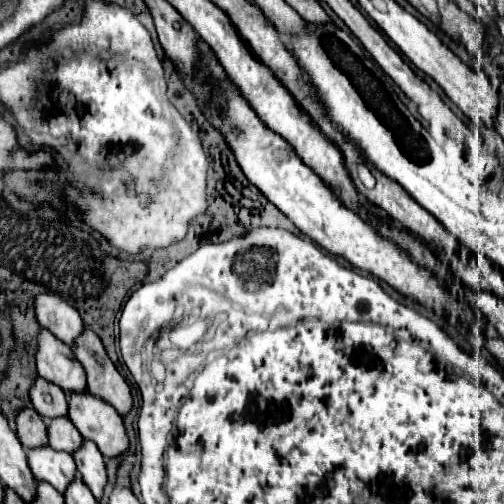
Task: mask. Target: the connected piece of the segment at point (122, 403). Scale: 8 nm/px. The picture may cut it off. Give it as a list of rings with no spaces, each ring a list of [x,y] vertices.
[[[84,329],[74,341],[74,355],[86,371],[86,387],[92,395],[112,403],[120,415],[126,415],[132,407],[130,387],[106,355],[100,337],[92,329]]]

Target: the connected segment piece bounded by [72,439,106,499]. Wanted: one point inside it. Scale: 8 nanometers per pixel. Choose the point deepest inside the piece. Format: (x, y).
(90, 463)

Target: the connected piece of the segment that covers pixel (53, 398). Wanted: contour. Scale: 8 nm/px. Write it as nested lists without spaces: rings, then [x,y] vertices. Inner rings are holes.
[[[36,377],[32,383],[30,401],[42,417],[64,417],[68,413],[66,393],[58,385],[42,377]]]

